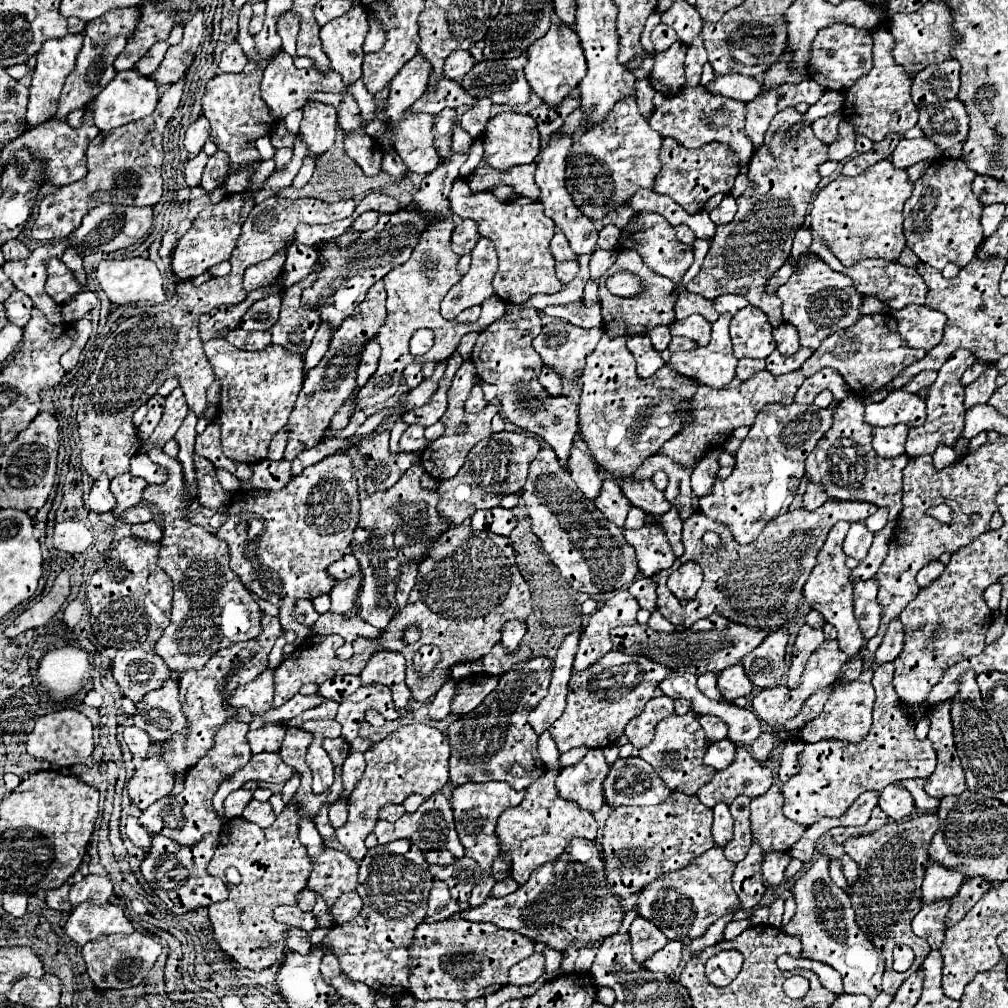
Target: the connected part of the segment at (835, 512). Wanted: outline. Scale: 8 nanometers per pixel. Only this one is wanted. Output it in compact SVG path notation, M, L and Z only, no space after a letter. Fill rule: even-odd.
M829 498L821 508L813 510L813 512L809 512L805 508L795 508L795 510L789 510L789 512L773 518L763 528L761 536L753 544L747 544L747 546L739 546L733 540L733 534L729 532L729 528L725 528L725 524L709 520L703 512L695 512L689 520L683 522L683 532L681 532L681 542L685 546L683 556L679 556L671 568L661 570L657 574L659 576L657 608L675 626L695 624L697 620L707 618L709 614L715 614L717 610L721 610L717 614L721 614L733 622L765 628L765 616L769 614L769 602L773 604L773 600L779 600L779 602L775 602L777 604L775 608L777 608L777 612L783 612L783 622L785 622L787 616L791 616L791 612L797 612L797 600L801 598L803 584L807 582L807 576L815 566L817 552L825 544L825 538L827 538L829 530L833 528L833 524L839 520L847 520L847 518L849 518L849 522L865 522L865 518L875 512L877 512L875 504L839 502L839 500ZM707 530L713 530L721 536L723 552L719 552L719 558L713 552L705 552L705 546L701 544L701 536ZM687 560L693 560L703 568L705 580L693 600L681 602L667 588L665 582L667 582L667 576Z

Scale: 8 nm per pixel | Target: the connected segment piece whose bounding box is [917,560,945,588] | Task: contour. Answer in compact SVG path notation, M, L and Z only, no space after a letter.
M933 560L929 562L925 568L921 568L921 572L917 574L917 584L923 588L923 586L929 586L937 576L941 576L945 564L941 564L939 560Z

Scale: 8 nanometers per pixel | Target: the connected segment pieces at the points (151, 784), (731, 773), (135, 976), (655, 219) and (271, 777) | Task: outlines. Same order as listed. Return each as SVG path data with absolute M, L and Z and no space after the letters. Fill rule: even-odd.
M153 756L153 758L143 760L141 768L135 770L133 778L127 784L127 792L133 804L139 810L145 810L159 798L167 796L173 788L173 782L175 778L167 770L163 760L159 756Z
M737 744L737 752L735 752L735 760L733 764L729 764L725 770L719 770L711 784L705 784L699 788L697 798L713 808L719 800L731 804L735 800L735 796L745 794L749 798L761 796L769 790L769 786L773 784L773 776L771 770L761 766L759 762L753 760L753 756L749 754L749 750L741 744Z
M133 932L129 936L125 934L111 934L105 938L97 938L93 942L87 942L83 948L83 958L87 964L87 974L95 982L97 988L129 988L139 984L151 966L155 964L157 956L161 954L161 944L151 940L149 936L141 932Z
M643 212L643 214L635 214L633 220L621 230L621 238L619 238L619 248L635 248L643 262L657 274L671 278L673 282L679 282L683 278L683 274L687 272L687 268L693 264L693 250L687 244L681 244L675 238L675 228L661 216L655 212Z
M263 752L249 760L249 764L237 770L231 778L227 778L213 796L213 808L221 818L223 814L223 800L237 788L241 788L249 780L257 782L271 782L271 784L285 784L293 776L293 770L287 770L287 764L281 760L279 752Z

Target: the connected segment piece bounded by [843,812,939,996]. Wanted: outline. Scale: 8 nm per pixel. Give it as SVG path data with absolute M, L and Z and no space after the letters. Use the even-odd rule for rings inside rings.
M925 812L903 822L889 822L869 836L857 836L843 844L845 852L859 864L859 868L863 868L859 872L859 878L847 888L847 894L851 898L859 928L885 956L887 968L883 974L883 992L891 996L907 978L903 972L895 972L891 968L893 946L907 944L913 948L915 962L911 966L911 974L923 964L923 958L931 952L929 944L911 932L911 920L921 910L921 884L925 868L929 864L929 844L937 828L937 814Z

